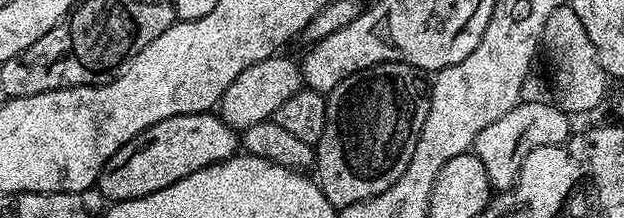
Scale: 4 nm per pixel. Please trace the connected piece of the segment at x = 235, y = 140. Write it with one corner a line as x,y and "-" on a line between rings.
214,111
181,114
165,118
134,136
101,170
97,181
100,196
111,202
136,200
145,194
165,190
189,174
230,160
241,148
241,136

